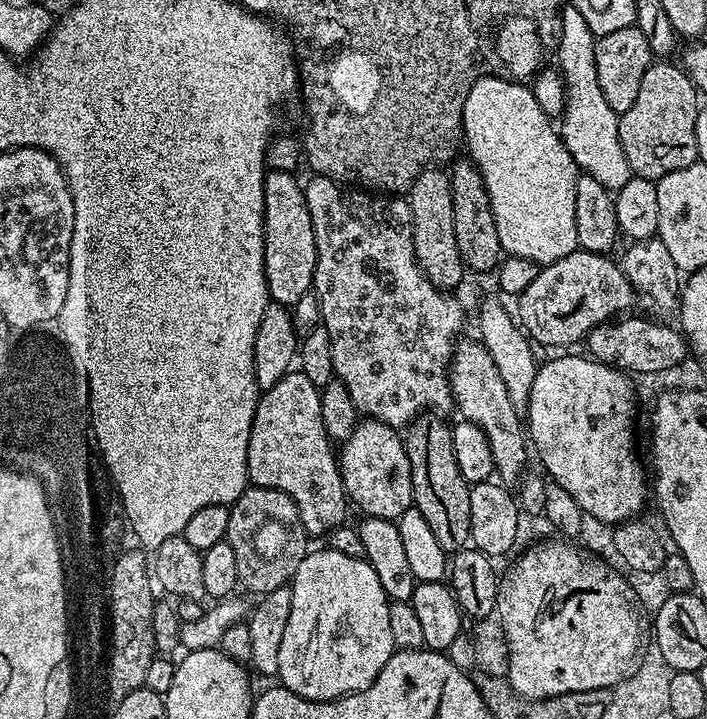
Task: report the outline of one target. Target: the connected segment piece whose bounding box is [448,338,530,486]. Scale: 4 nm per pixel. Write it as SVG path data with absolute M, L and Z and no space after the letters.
M457 339L452 359L448 362L448 385L452 391L452 403L463 419L474 422L486 434L490 442L490 454L494 454L494 472L505 485L512 483L524 472L524 463L530 460L530 444L522 416L516 413L517 401L506 386L494 358L479 339Z

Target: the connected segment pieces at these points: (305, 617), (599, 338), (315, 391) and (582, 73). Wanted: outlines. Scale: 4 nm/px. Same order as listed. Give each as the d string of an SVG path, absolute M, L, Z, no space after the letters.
M321 547L321 552L309 551L307 556L298 566L290 581L292 589L292 609L290 610L290 622L286 622L286 634L282 634L282 647L278 653L278 670L276 676L279 683L285 688L289 688L294 694L298 694L307 700L339 700L341 696L349 696L351 692L361 692L366 690L378 678L382 666L392 656L396 643L390 634L390 610L389 598L382 590L382 582L378 582L378 574L368 565L367 560L358 558L346 558L346 554L338 554L333 548Z
M629 315L616 318L607 324L600 324L589 330L586 337L587 355L600 364L609 364L625 374L637 372L640 376L652 376L655 372L668 372L676 368L684 359L689 359L690 349L684 333L679 327L668 324L655 324L652 320L643 320L640 316Z
M289 370L282 382L274 382L274 386L263 389L260 401L254 410L254 422L250 430L248 443L248 479L258 487L268 487L282 491L297 504L301 515L302 526L309 537L327 537L329 532L341 527L348 516L350 501L344 494L344 483L340 477L340 466L333 441L326 434L326 426L322 426L322 406L320 405L321 389L317 388L306 374L299 370Z
M570 2L565 3L560 10L559 44L554 53L566 87L564 111L560 116L561 140L585 175L590 175L609 191L615 192L633 175L618 138L619 113L606 101L602 88L598 86L598 74L594 67L596 41L596 35L582 14Z

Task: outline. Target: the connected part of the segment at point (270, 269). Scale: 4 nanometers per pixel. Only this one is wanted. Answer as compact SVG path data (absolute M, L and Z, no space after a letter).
M269 171L264 177L264 273L266 286L273 304L290 306L302 298L302 294L312 291L312 279L316 269L316 243L314 226L310 222L310 210L306 206L304 184L296 181L290 172Z

